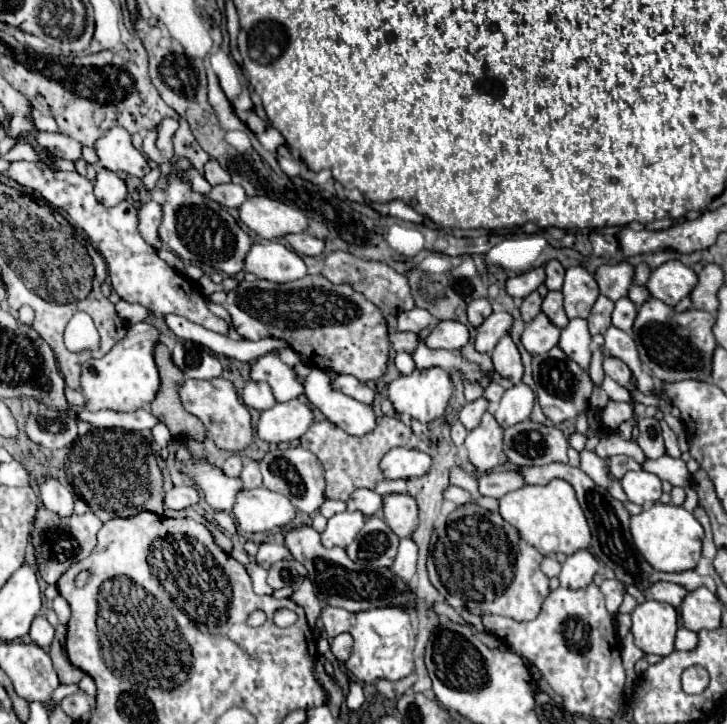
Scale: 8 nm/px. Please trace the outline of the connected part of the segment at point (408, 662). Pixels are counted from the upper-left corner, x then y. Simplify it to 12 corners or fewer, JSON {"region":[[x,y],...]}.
{"region":[[326,606],[326,636],[352,634],[346,670],[362,684],[414,672],[406,610]]}

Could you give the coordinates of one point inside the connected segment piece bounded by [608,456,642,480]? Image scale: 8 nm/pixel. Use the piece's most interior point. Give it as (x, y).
(619, 465)

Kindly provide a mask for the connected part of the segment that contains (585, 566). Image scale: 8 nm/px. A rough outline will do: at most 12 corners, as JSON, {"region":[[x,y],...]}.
{"region":[[588,550],[566,558],[560,586],[592,584],[600,564]]}

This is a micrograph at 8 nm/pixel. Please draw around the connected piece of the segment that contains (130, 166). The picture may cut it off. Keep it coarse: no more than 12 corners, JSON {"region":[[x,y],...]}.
{"region":[[122,128],[96,142],[98,166],[144,178],[148,158]]}

